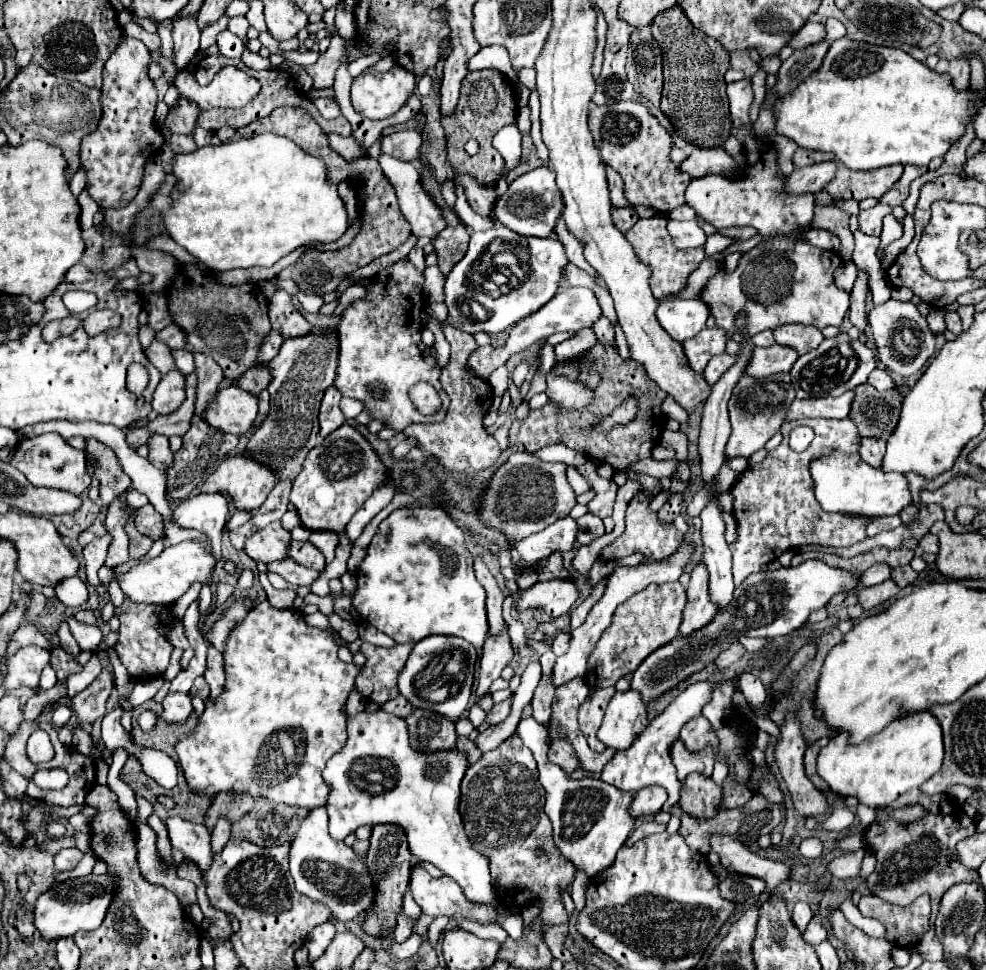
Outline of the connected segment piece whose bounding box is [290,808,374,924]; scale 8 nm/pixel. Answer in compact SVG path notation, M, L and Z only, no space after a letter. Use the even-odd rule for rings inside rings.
M322 808L312 810L302 820L300 830L294 834L294 840L292 840L290 874L300 894L308 896L314 902L326 904L326 908L332 912L328 922L332 924L350 922L360 914L366 914L366 910L374 902L374 884L370 880L370 870L366 868L364 860L342 840L334 840L326 830L326 822L328 822L326 810ZM340 890L344 890L342 898L340 898Z

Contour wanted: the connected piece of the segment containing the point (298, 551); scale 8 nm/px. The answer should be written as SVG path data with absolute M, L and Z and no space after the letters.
M292 542L290 544L290 558L306 568L312 568L312 570L318 570L322 572L324 566L326 566L326 558L324 554L312 544L312 542Z

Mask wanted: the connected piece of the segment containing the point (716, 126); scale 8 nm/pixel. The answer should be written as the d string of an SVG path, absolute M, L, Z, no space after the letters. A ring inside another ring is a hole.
M678 4L666 12L660 12L650 28L664 56L664 90L660 104L662 112L672 120L676 132L686 136L692 144L702 148L722 146L732 130L724 82L724 74L730 66L726 48L722 48L718 40L708 38L704 32L698 32L690 20L686 20L686 14L682 8L678 8ZM698 94L704 94L704 100L698 100Z

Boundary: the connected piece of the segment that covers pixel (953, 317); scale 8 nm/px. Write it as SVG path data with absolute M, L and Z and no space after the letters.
M946 312L946 328L956 336L962 332L962 318L958 312Z

